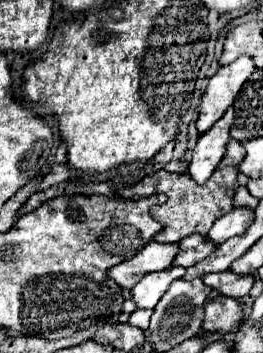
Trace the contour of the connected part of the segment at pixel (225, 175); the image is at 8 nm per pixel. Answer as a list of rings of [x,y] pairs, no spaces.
[[[231,140],[227,144],[227,154],[223,156],[221,164],[217,166],[213,176],[203,186],[195,184],[195,180],[191,180],[189,174],[171,174],[165,170],[157,170],[133,186],[123,186],[119,190],[119,194],[123,198],[145,198],[145,196],[159,194],[159,192],[169,196],[169,200],[163,206],[151,208],[151,216],[163,224],[163,230],[155,236],[157,242],[179,242],[181,238],[191,236],[191,234],[203,234],[205,236],[209,232],[209,228],[213,226],[213,222],[219,216],[231,212],[231,208],[233,208],[233,196],[239,188],[237,174],[239,174],[241,162],[243,162],[243,144],[237,140]]]

